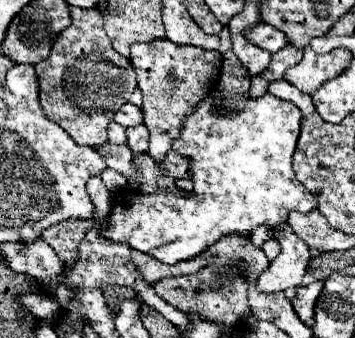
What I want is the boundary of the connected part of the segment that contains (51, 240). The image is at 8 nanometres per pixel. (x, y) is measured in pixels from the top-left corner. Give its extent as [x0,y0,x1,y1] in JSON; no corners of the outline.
[41,219,95,269]

